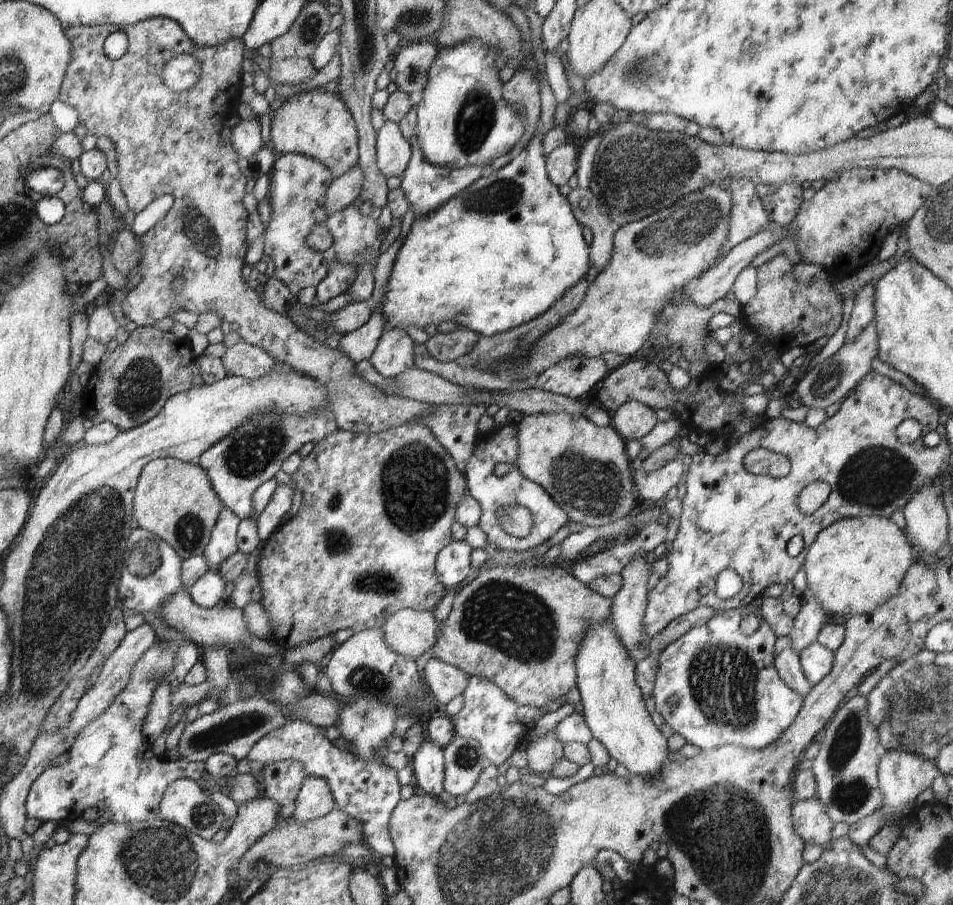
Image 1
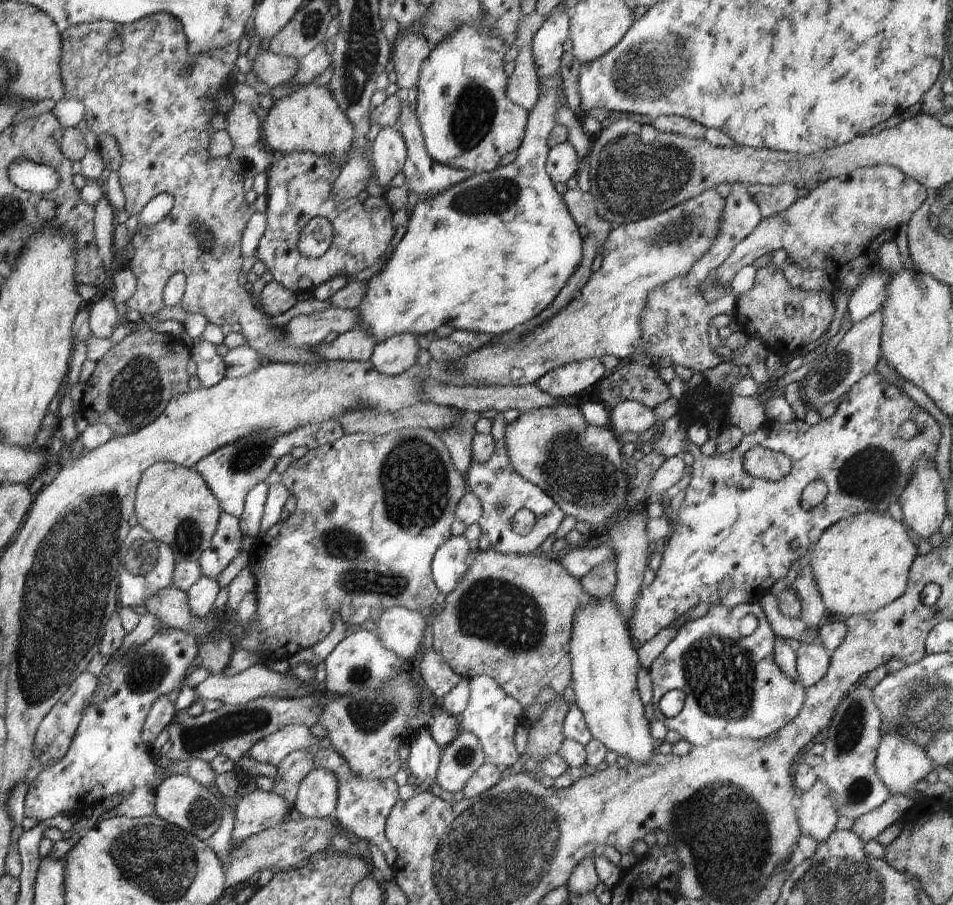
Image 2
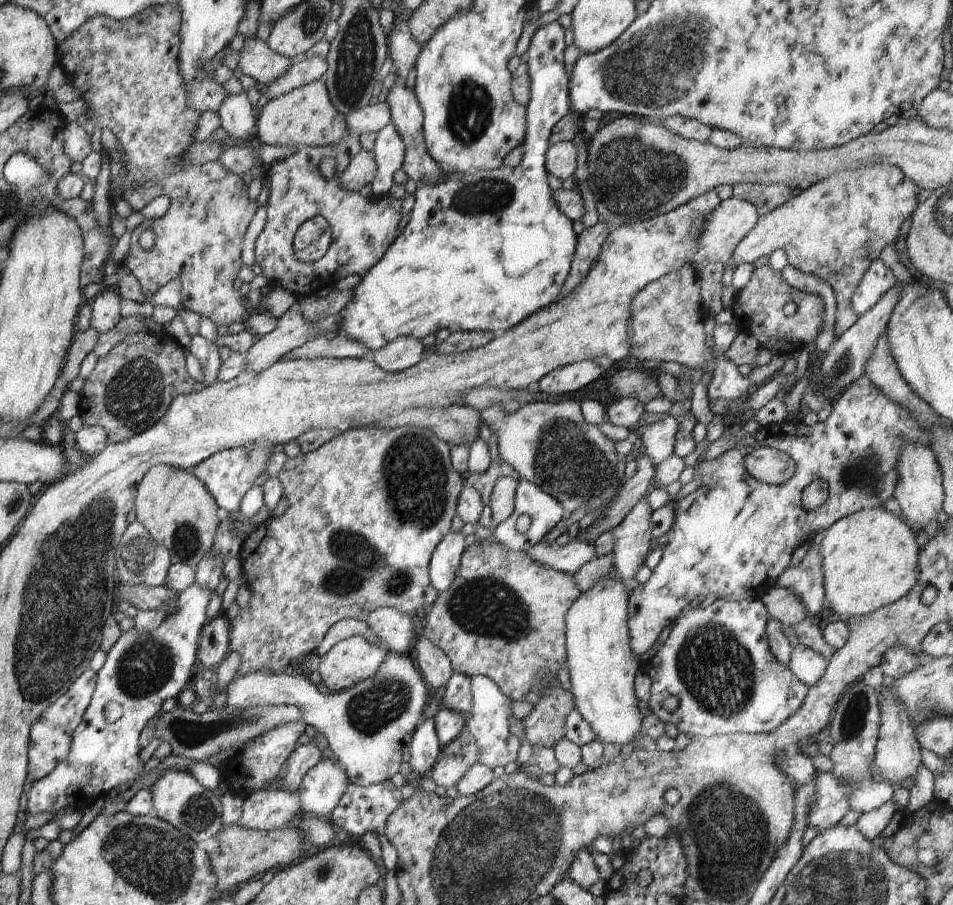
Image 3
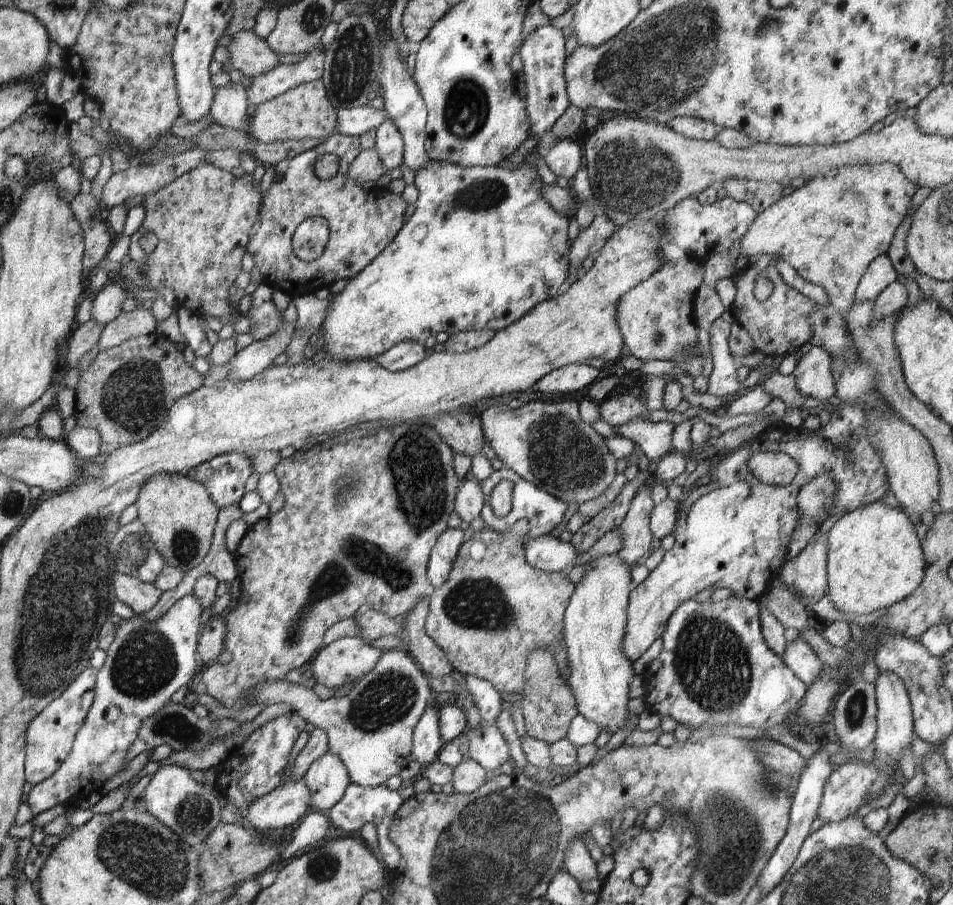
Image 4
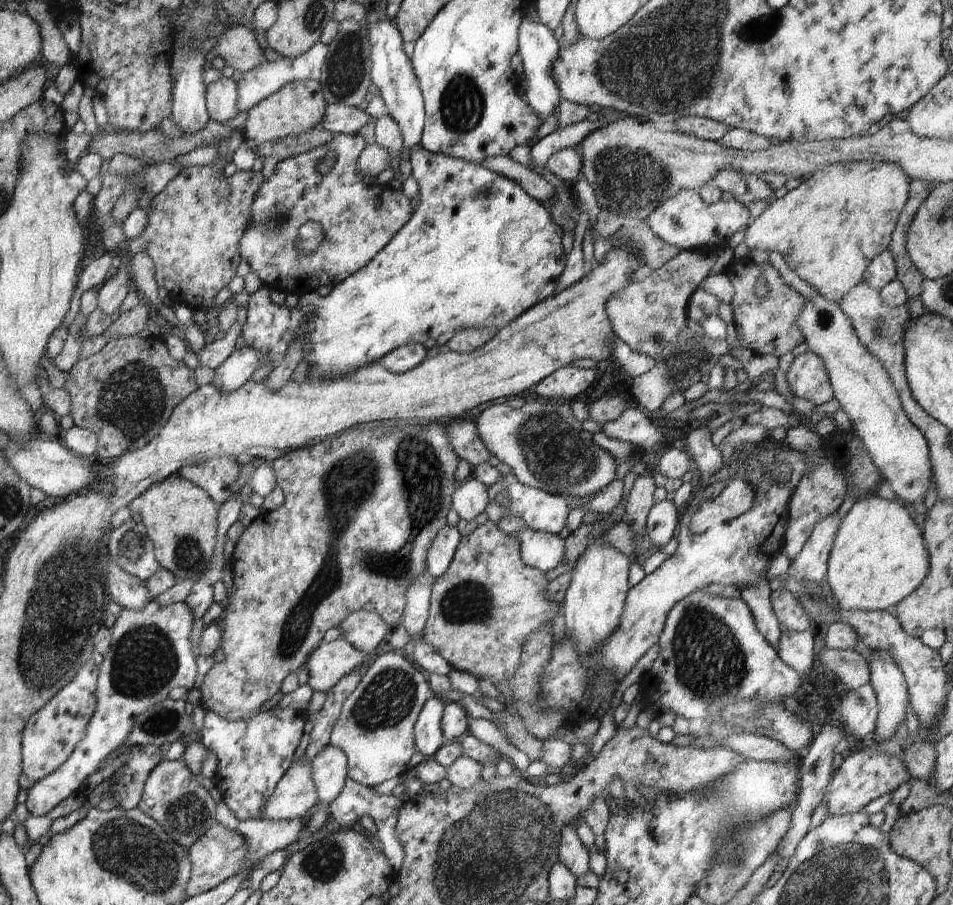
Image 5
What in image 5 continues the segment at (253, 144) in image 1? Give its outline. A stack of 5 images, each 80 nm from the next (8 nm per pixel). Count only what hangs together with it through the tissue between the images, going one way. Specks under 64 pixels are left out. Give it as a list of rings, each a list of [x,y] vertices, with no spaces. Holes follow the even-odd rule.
[[[223,76],[208,84],[205,101],[209,117],[213,121],[225,124],[240,113],[237,109],[237,84],[233,79]]]

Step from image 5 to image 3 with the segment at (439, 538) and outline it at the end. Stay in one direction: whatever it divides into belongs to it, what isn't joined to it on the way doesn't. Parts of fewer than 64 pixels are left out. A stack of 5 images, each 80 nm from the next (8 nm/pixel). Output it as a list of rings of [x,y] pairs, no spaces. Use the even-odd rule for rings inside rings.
[[[450,532],[436,546],[429,564],[429,578],[438,593],[450,590],[468,545],[461,532]]]

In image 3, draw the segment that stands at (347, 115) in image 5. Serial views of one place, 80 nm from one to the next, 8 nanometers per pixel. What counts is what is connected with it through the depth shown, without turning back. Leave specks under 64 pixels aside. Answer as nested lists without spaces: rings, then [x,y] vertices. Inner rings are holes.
[[[380,102],[376,105],[370,104],[362,110],[352,111],[352,114],[345,118],[348,132],[352,136],[360,136],[366,132],[380,132],[382,128],[386,128],[388,124],[393,124],[390,115],[390,106],[388,102]]]

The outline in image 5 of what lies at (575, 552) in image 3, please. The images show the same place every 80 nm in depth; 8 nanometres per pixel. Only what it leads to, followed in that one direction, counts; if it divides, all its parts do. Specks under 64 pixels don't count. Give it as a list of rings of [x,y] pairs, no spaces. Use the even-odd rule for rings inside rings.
[[[501,517],[497,527],[502,535],[518,539],[522,562],[546,573],[563,562],[564,540],[559,535],[532,530],[521,518]]]

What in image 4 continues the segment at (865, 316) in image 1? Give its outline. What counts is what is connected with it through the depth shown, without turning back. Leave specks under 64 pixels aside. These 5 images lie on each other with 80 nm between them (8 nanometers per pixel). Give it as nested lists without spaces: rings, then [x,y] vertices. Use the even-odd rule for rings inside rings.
[[[887,254],[877,256],[866,269],[856,292],[856,302],[874,302],[878,294],[890,284],[897,282],[897,271]]]

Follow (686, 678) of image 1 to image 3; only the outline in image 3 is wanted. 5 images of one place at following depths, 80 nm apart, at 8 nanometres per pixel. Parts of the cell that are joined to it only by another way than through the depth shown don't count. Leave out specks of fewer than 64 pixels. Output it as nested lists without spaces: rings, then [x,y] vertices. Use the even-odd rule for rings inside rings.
[[[717,599],[708,608],[688,607],[676,618],[668,640],[648,661],[648,678],[652,681],[648,704],[653,718],[664,724],[672,723],[691,742],[702,737],[737,734],[770,733],[776,731],[788,718],[800,710],[806,699],[808,686],[792,675],[787,666],[780,664],[771,652],[766,636],[766,626],[770,619],[766,606],[760,599],[728,602]],[[668,696],[678,698],[678,708],[666,712],[662,700]]]

